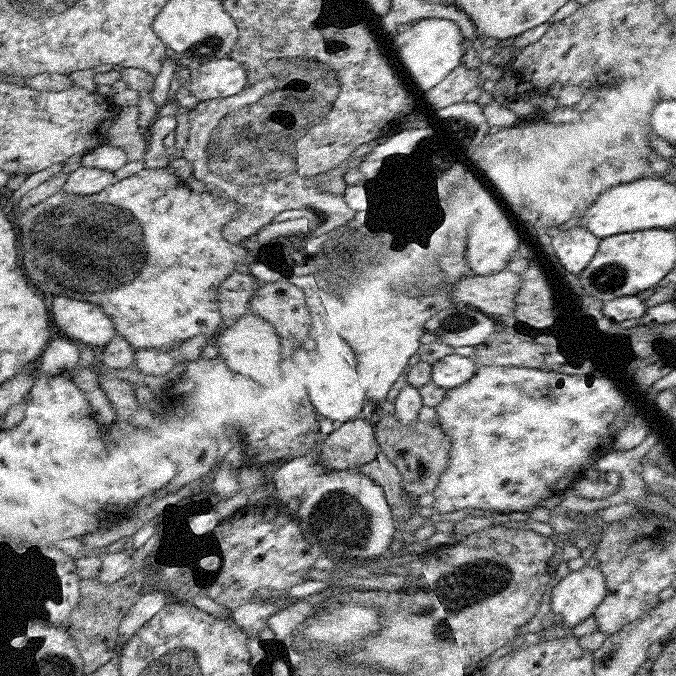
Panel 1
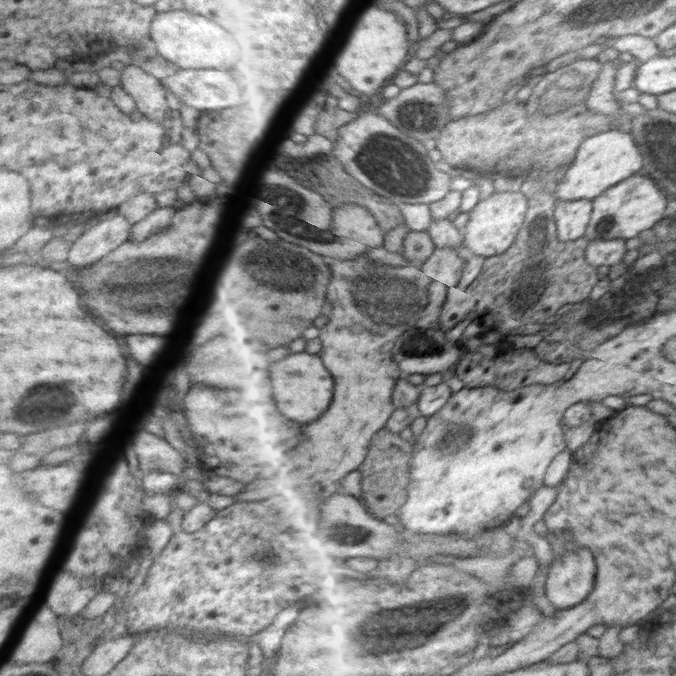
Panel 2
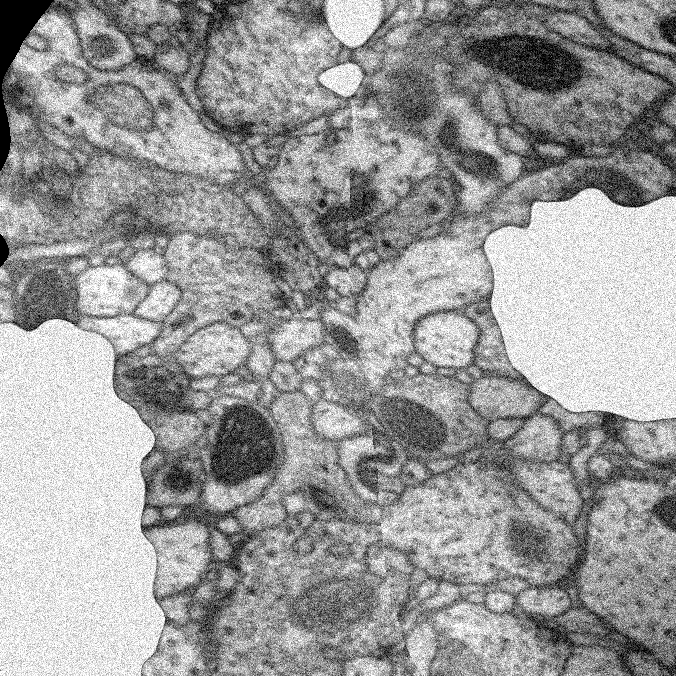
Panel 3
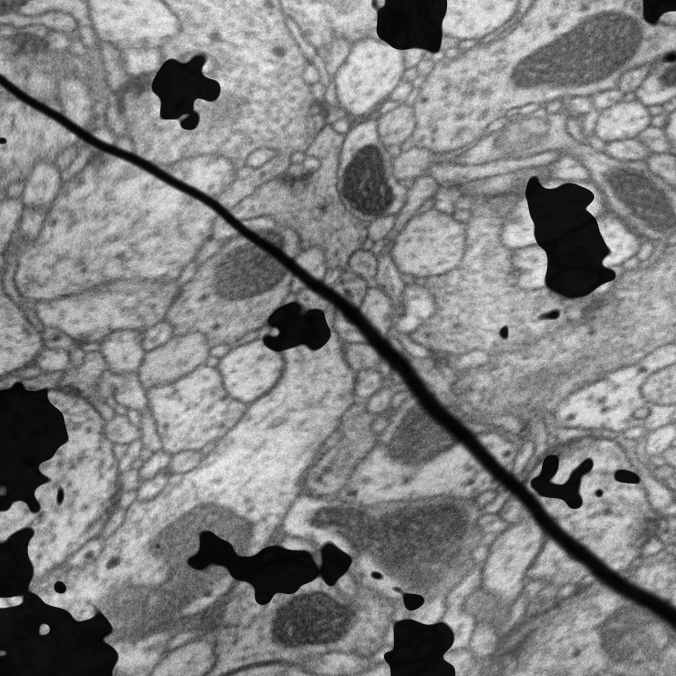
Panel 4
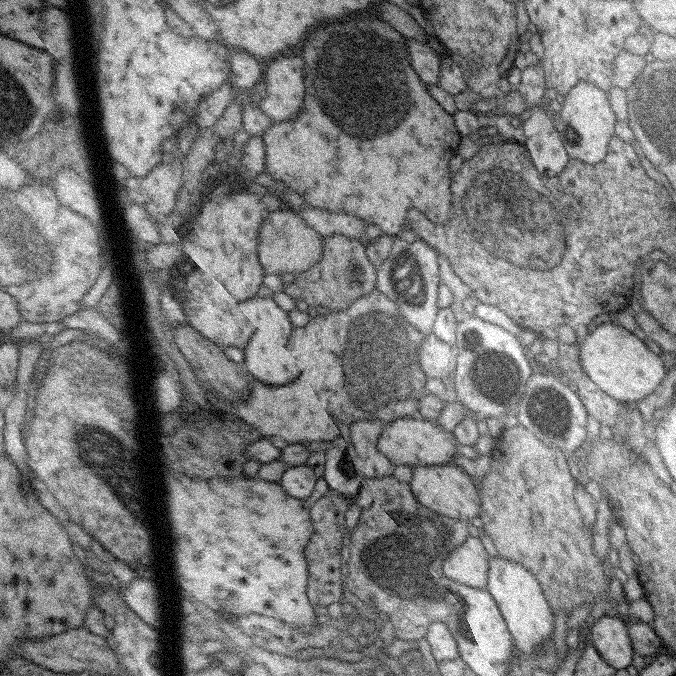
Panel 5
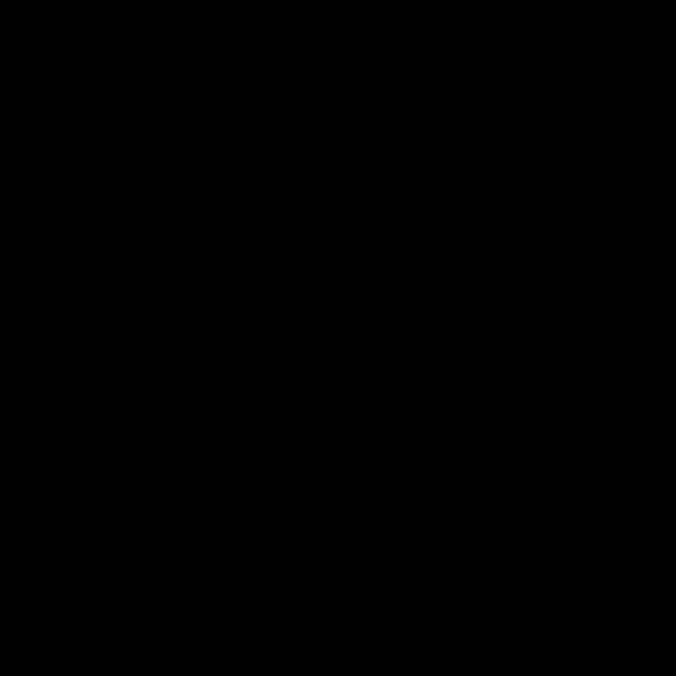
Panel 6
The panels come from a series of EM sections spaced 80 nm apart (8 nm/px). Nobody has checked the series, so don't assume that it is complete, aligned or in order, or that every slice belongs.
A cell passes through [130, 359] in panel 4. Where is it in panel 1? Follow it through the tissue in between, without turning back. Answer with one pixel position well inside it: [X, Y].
[147, 250]

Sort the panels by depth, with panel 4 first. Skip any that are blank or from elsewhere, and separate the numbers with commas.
4, 3, 2, 5, 1

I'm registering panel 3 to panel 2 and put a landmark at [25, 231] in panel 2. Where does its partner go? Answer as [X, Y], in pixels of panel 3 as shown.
[582, 651]

